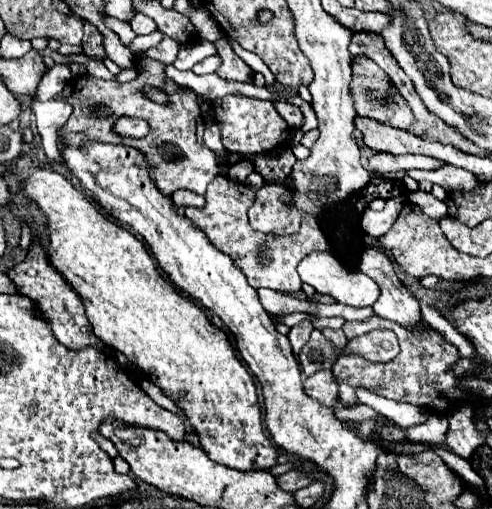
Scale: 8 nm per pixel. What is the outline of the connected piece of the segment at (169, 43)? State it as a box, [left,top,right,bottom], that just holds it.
[146,36,179,63]

